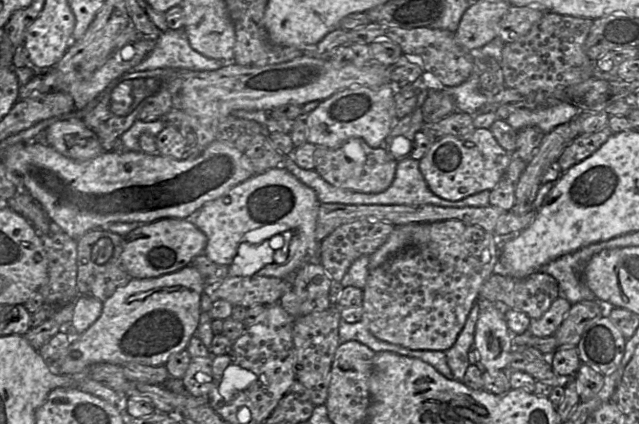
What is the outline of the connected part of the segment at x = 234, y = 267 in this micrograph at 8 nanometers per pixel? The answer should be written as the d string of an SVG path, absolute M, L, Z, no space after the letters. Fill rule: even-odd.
M270 240L259 244L241 242L234 261L228 266L228 276L252 276L263 267L274 262L277 250L270 246Z

